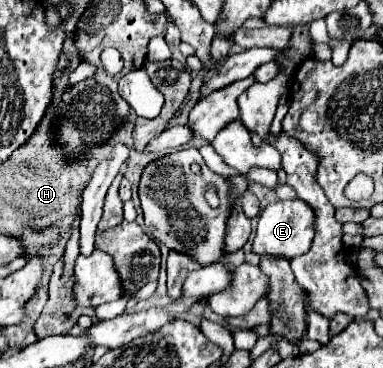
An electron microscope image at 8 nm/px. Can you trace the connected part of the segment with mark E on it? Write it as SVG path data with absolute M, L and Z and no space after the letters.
M301 199L277 201L261 211L255 231L253 251L257 255L279 255L293 259L295 255L303 255L309 251L313 243L313 235L315 235L315 211L307 203L303 203Z

